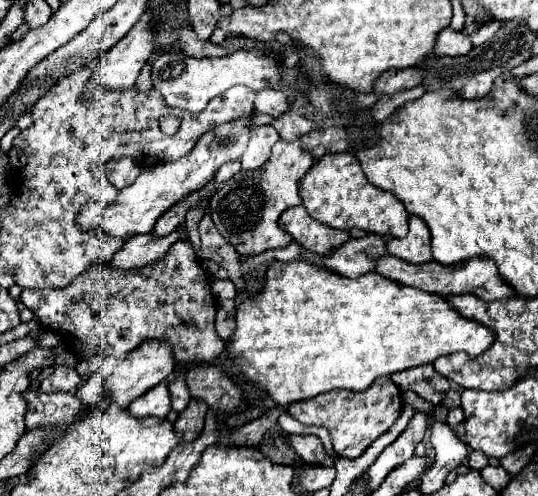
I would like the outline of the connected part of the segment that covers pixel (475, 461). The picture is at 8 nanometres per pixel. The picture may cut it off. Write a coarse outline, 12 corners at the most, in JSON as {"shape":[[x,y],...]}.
{"shape":[[471,452],[467,458],[469,468],[483,470],[489,458],[483,452]]}

